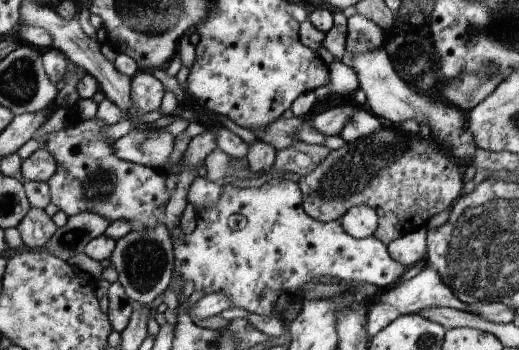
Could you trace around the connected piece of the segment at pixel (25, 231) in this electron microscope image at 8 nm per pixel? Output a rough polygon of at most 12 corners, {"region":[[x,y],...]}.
{"region":[[30,208],[17,225],[30,250],[44,250],[57,226],[45,210]]}

